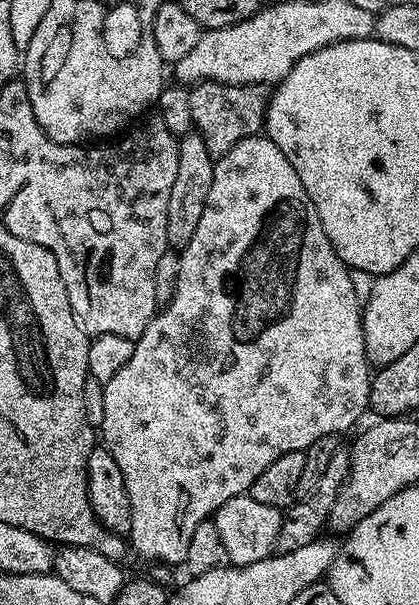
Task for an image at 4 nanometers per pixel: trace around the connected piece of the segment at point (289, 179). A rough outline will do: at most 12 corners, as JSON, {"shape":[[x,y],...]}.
{"shape":[[265,135],[102,386],[133,552],[370,409],[364,309]]}

